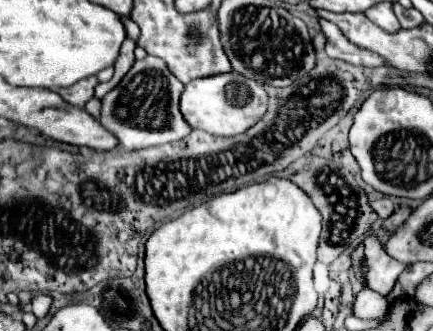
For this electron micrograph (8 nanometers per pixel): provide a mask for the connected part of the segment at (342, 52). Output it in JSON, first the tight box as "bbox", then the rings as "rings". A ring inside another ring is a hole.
{"bbox":[319,20,387,68],"rings":[[[319,20],[319,22],[321,22],[321,32],[327,36],[325,52],[329,58],[343,60],[353,66],[371,66],[371,68],[387,66],[387,62],[379,54],[363,50],[363,48],[355,46],[353,42],[349,42],[335,24],[331,24],[327,20]]]}

